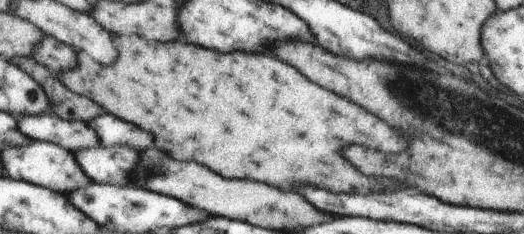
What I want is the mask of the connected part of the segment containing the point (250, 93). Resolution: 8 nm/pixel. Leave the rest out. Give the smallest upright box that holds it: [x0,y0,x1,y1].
[57,35,406,193]

